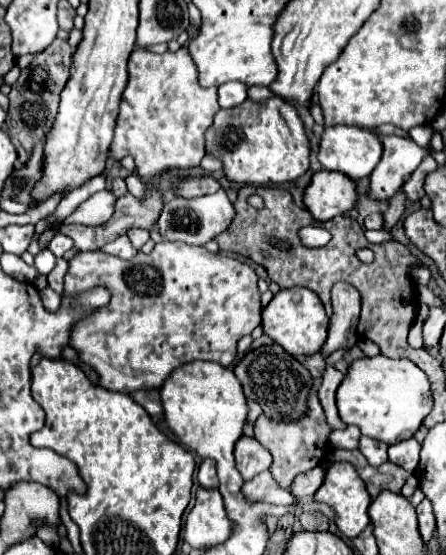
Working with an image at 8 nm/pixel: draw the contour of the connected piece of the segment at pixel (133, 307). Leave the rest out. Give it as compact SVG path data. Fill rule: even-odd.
M165 240L155 244L149 254L135 254L133 260L121 260L101 250L77 252L69 260L63 296L77 296L93 286L105 286L111 292L111 302L73 324L69 346L77 350L83 364L97 372L99 386L115 392L157 390L177 366L191 360L213 360L221 366L231 366L237 356L237 340L261 324L261 294L253 268L235 258L211 254L203 246Z

